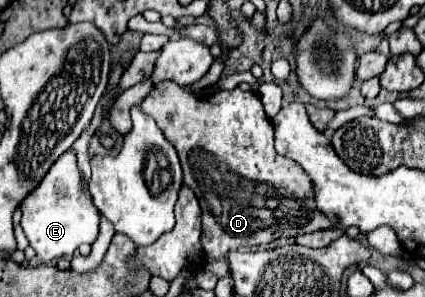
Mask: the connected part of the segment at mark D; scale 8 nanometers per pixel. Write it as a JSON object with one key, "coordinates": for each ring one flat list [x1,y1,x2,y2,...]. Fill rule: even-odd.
{"coordinates":[[154,82,152,90,140,104,140,108,150,114,164,136,176,146,178,158,184,172,184,184,196,194,202,208,202,246,206,256,224,258,230,250,242,246,268,244,282,236,298,236,304,232,330,228,334,222,320,214,312,196,312,182,298,162,276,154,274,150,274,126,264,114,264,104,256,94,234,90,218,90,212,96,198,98,186,86,176,86,176,82],[214,168,228,168,238,174,238,180,214,182]]}

